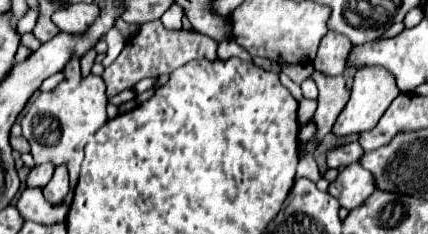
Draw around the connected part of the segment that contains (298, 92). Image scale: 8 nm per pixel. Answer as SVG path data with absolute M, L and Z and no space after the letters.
M283 72L279 74L279 79L281 84L285 86L291 93L291 95L297 100L300 101L303 98L302 90L300 85L294 83L287 75Z

